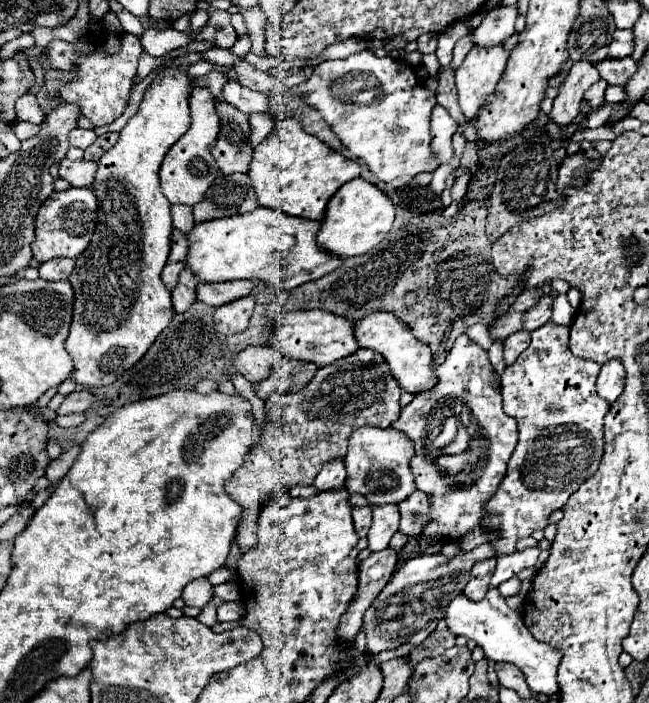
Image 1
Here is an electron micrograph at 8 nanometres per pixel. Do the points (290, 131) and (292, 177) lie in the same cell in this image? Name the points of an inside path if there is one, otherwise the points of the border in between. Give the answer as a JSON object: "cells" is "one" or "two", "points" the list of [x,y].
{"cells":"one","points":[[299,152]]}

